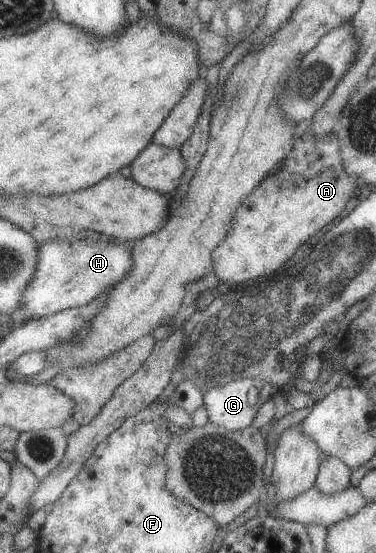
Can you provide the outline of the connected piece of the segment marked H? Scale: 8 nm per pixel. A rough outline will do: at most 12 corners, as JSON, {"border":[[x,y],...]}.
{"border":[[126,243],[37,245],[18,317],[87,305],[131,269]]}

